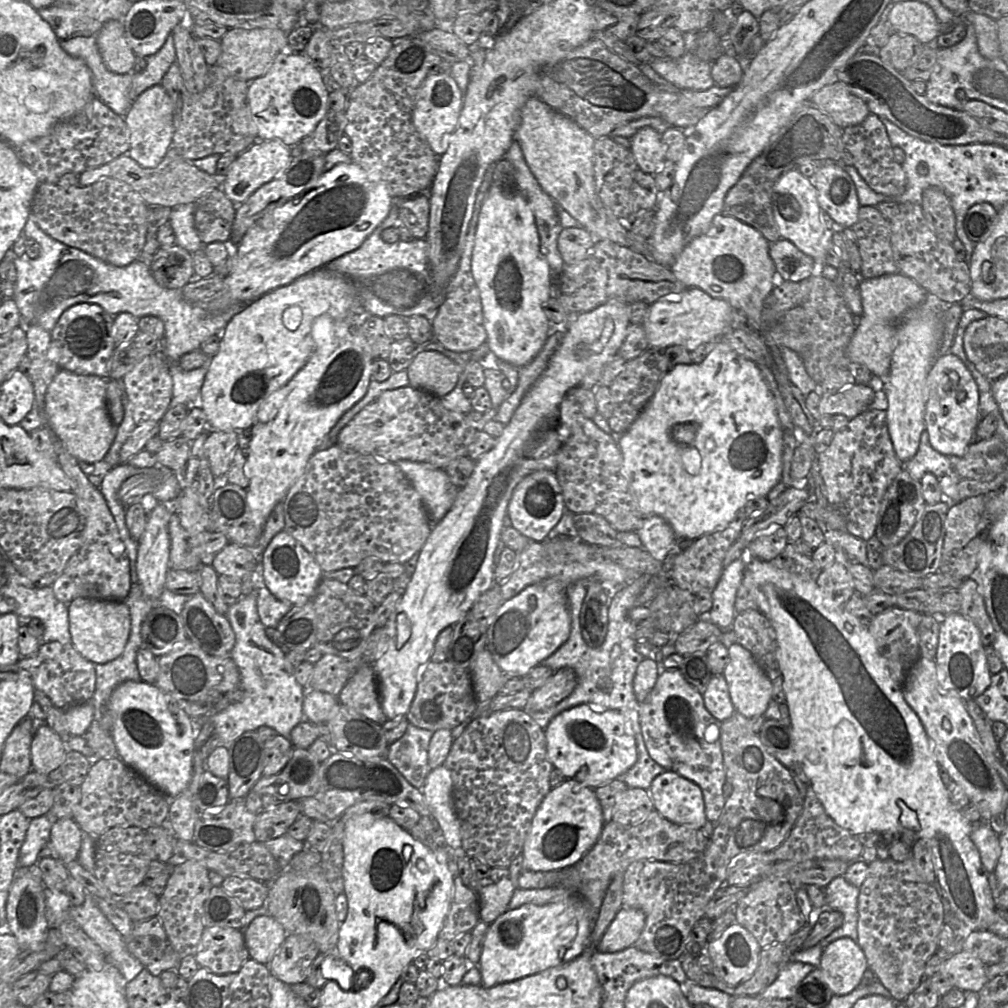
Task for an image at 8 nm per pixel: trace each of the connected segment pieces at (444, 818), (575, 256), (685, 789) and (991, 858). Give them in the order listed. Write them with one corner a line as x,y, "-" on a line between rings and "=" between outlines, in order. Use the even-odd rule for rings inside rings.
444,765
430,770
421,790
432,817
443,833
445,846
454,850
460,849
461,825
453,804
453,781
450,771
=
583,227
564,228
557,246
564,263
571,265
583,260
596,241
=
676,772
656,776
649,794
654,810
675,824
700,829
707,821
701,788
=
980,822
974,824
971,839
979,851
985,870
993,872
1001,855
1000,835
993,830
990,822

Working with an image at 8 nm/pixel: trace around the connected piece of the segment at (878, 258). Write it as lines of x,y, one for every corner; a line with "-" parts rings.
860,206
858,221
851,227
857,237
861,256
861,279
876,278
885,274
899,273
891,246
891,229
889,221
883,217
875,206

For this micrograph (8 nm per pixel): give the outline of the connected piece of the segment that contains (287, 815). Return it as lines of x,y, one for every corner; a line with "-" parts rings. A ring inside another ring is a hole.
299,800
282,801
271,809
260,811
254,823
256,841
264,843
285,835
299,815

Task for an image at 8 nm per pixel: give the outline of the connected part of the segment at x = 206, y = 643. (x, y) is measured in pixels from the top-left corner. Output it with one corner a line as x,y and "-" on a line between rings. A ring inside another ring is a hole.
200,592
189,596
179,616
188,640
212,656
231,657
235,644
232,627

